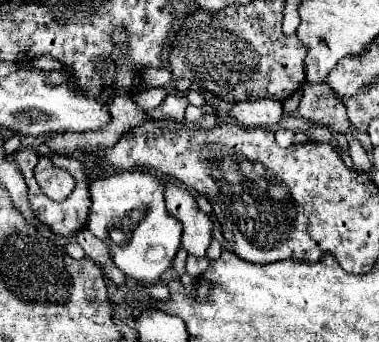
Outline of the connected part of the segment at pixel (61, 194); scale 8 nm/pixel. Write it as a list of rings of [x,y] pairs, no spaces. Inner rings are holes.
[[[50,157],[39,158],[34,175],[40,189],[54,201],[64,201],[74,189],[74,179],[64,169],[54,167]]]

